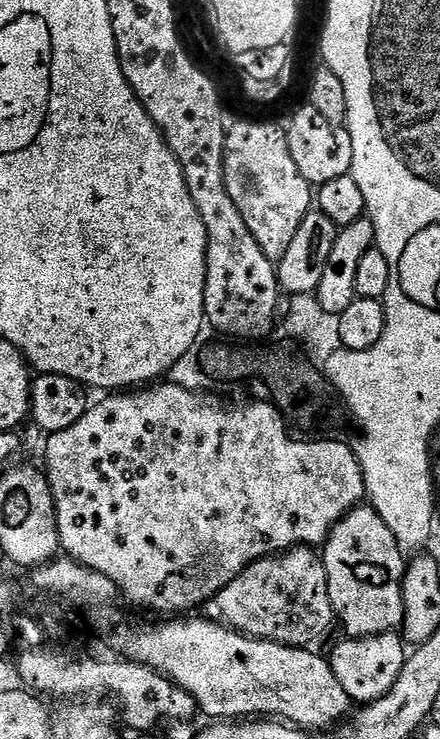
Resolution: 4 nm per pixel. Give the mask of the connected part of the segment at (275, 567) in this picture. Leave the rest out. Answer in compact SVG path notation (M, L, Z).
M293 546L274 556L264 556L242 570L214 598L215 615L219 623L235 628L246 636L256 636L259 640L273 640L291 648L312 646L312 643L334 624L334 613L330 602L330 590L326 582L326 566L321 553L312 546Z

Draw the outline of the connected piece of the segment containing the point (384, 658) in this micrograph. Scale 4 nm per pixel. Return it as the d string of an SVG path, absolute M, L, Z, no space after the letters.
M399 631L379 632L377 636L357 636L344 638L344 641L333 650L330 663L334 678L342 682L342 690L360 706L367 706L378 698L385 696L402 674L406 659L405 641Z

